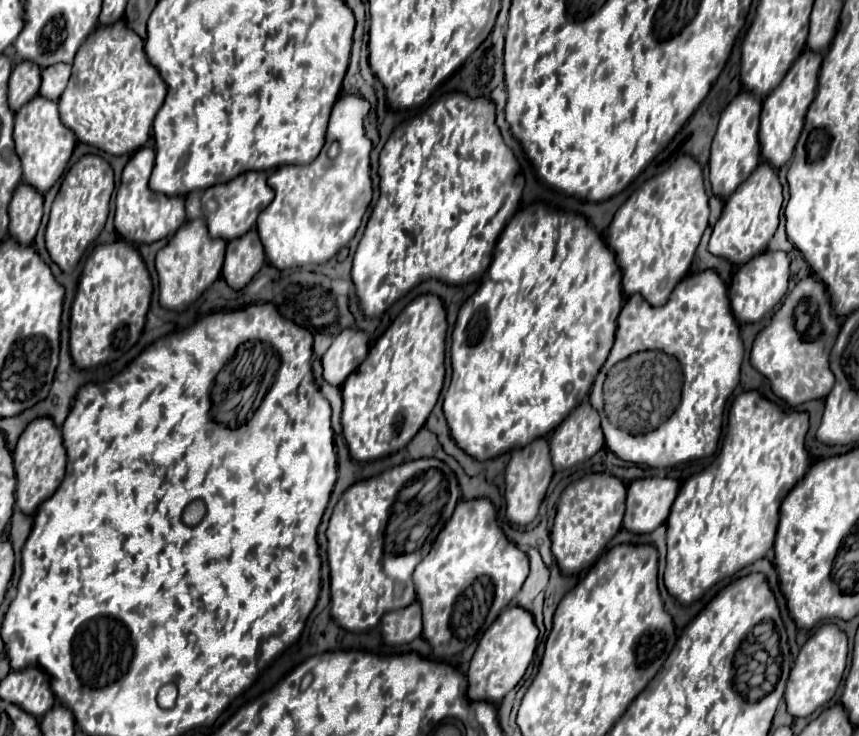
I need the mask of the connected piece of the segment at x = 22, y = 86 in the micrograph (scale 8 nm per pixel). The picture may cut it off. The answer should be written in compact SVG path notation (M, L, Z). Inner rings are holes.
M23 60L13 62L11 78L9 78L9 106L17 112L29 98L37 96L41 84L41 68L35 62Z

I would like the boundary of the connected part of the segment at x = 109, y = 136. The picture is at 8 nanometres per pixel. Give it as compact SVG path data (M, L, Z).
M117 20L109 26L99 24L79 46L69 84L57 104L61 122L75 132L79 142L119 156L131 154L147 142L165 94L167 84L149 62L141 36L125 20Z

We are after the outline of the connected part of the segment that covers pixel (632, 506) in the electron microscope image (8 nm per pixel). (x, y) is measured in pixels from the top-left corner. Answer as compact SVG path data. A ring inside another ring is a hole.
M669 476L639 478L627 486L627 510L623 528L635 534L649 534L669 516L679 482Z

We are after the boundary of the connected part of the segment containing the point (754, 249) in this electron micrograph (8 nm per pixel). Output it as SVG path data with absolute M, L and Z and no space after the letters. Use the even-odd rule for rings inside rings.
M761 162L757 170L753 170L753 174L745 182L741 182L741 186L737 186L737 190L727 198L721 218L711 234L709 252L727 258L735 266L741 266L749 258L761 254L777 230L781 204L783 204L783 194L781 194L779 176L769 162Z

